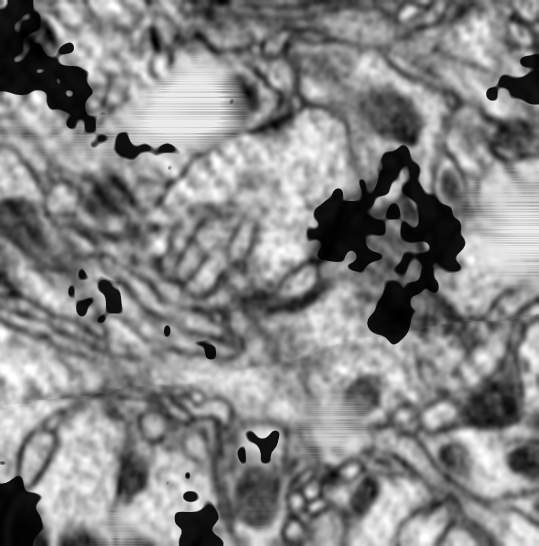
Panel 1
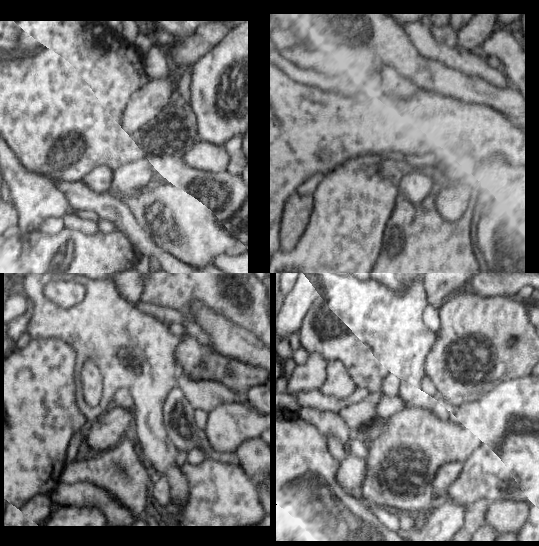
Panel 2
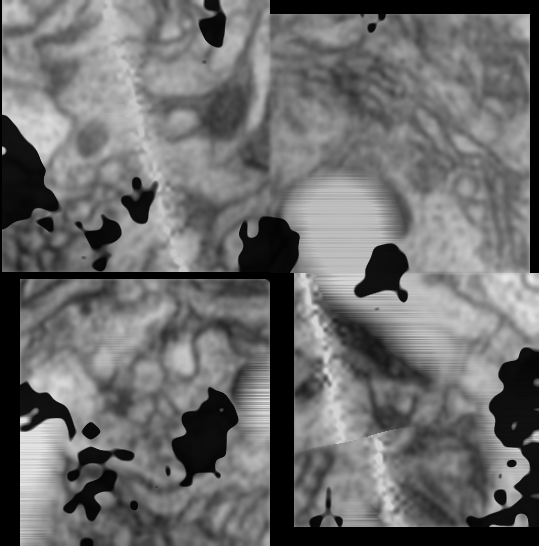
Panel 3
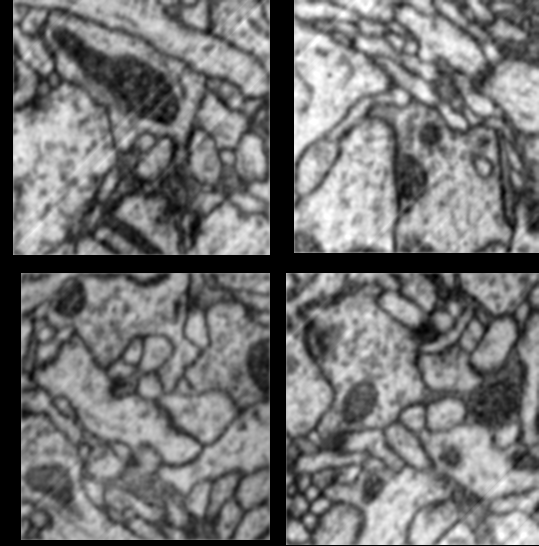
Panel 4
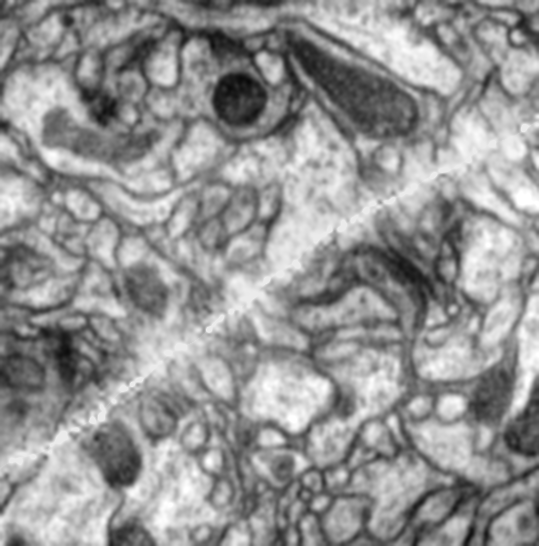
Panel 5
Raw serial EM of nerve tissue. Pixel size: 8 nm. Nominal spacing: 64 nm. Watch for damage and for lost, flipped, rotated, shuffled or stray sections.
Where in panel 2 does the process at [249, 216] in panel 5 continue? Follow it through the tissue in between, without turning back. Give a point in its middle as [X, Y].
[505, 517]

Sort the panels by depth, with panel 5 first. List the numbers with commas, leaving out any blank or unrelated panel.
5, 3, 4, 1, 2

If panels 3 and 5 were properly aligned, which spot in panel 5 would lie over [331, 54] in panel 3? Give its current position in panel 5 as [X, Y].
[42, 313]

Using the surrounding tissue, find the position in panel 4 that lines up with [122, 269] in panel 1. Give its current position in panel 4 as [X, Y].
[157, 533]

